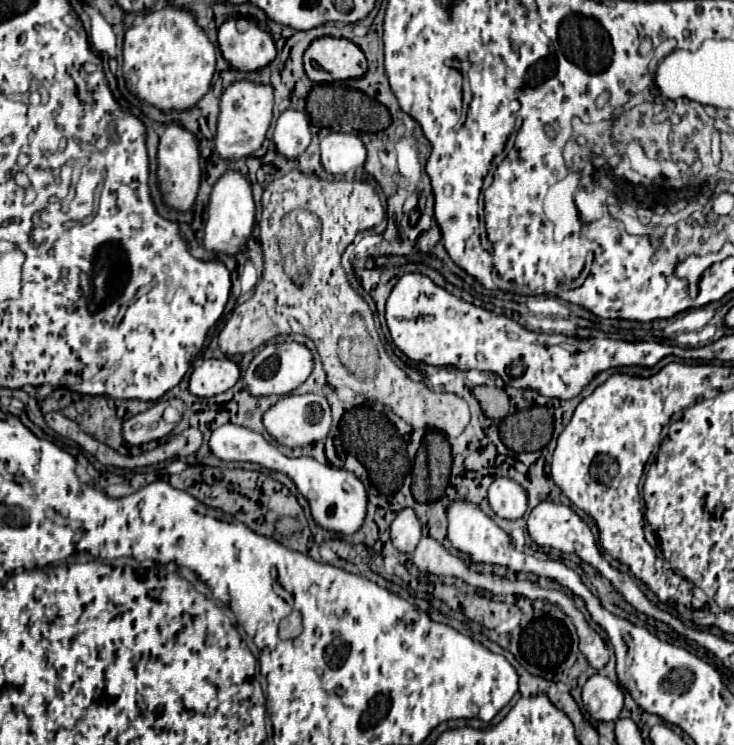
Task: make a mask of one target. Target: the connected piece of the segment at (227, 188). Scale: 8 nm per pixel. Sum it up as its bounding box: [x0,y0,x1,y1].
[203,170,255,254]

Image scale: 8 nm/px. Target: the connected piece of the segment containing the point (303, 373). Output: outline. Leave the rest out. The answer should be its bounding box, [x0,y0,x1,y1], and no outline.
[243,342,313,398]

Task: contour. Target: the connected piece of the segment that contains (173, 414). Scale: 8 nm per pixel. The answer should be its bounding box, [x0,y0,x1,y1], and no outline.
[123,400,183,446]

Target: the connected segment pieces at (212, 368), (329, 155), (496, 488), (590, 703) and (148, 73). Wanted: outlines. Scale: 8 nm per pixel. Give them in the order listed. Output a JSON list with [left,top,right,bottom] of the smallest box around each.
[[189,358,239,398],[321,132,365,176],[489,478,527,520],[581,674,623,722],[123,6,215,112]]

